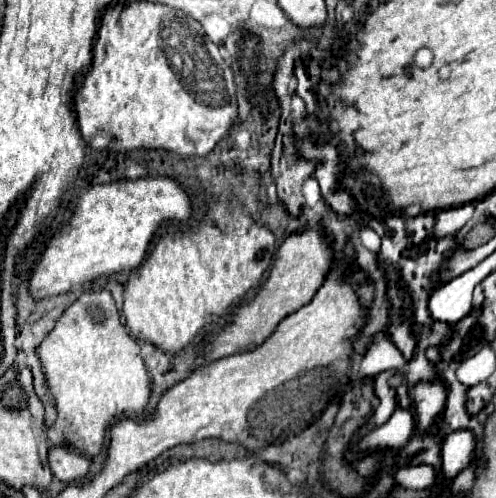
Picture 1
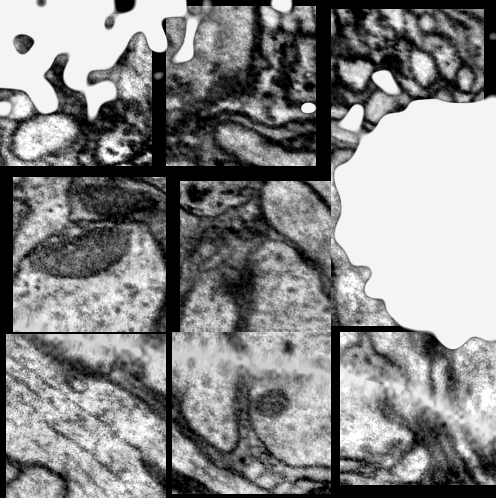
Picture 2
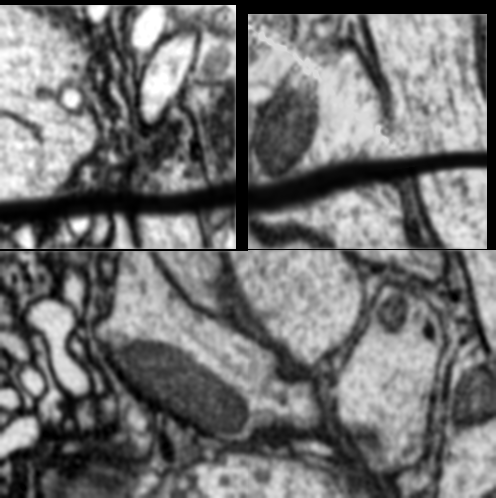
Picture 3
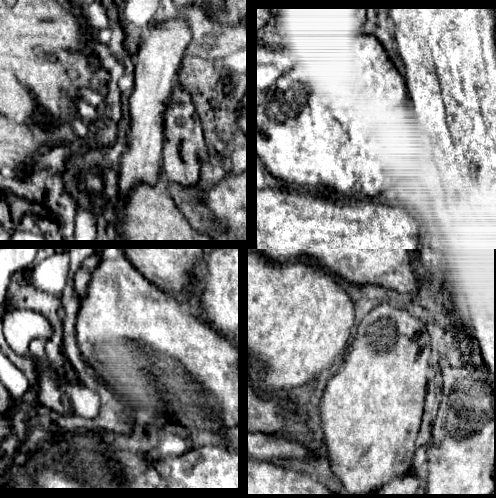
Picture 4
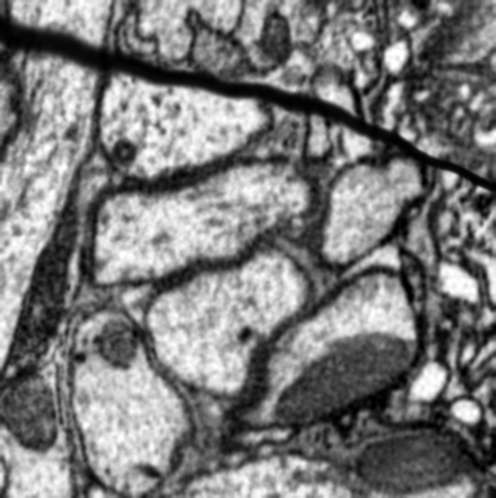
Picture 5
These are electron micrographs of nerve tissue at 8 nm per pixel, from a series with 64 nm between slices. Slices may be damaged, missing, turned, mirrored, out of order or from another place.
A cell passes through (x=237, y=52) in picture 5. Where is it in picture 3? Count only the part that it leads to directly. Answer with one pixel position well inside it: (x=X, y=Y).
(x=273, y=20)

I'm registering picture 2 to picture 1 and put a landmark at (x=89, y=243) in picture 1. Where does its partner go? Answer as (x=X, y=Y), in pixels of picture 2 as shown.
(x=194, y=391)

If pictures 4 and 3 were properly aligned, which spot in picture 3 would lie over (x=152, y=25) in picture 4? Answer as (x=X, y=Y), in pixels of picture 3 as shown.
(x=149, y=60)

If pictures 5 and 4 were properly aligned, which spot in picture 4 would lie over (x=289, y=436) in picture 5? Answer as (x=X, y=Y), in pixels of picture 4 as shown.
(x=196, y=431)

